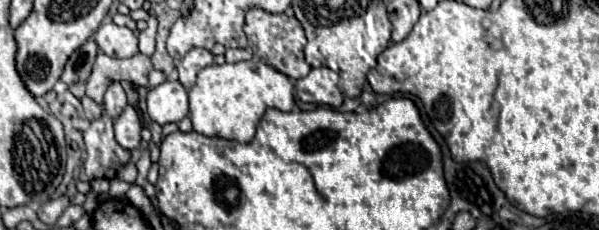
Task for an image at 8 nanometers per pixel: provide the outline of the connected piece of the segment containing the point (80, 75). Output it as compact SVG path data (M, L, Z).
M89 39L83 47L79 47L79 49L69 57L61 81L65 81L65 83L87 81L89 75L91 75L95 57L97 57L97 45Z

